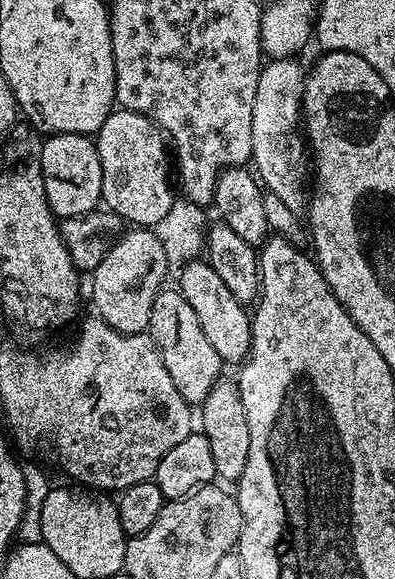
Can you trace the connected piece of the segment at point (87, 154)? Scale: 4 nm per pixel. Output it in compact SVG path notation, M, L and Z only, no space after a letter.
M67 132L49 135L42 143L41 166L45 182L44 194L48 194L48 206L54 211L55 217L83 216L102 204L103 171L100 168L97 143L90 136Z

